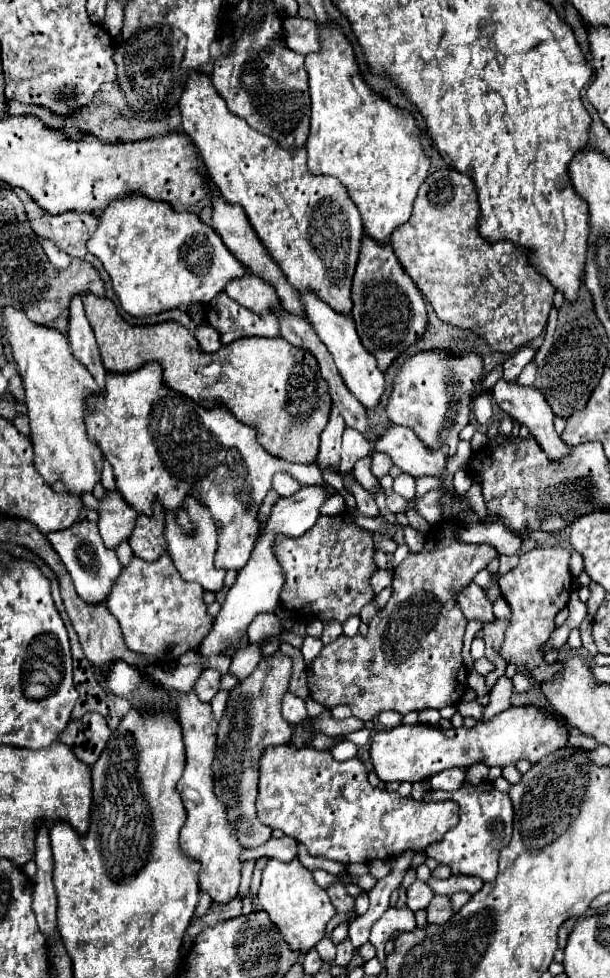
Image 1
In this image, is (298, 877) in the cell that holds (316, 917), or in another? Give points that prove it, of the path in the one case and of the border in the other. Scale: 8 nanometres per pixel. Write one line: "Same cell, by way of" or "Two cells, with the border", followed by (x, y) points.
Same cell, by way of (305, 897)

